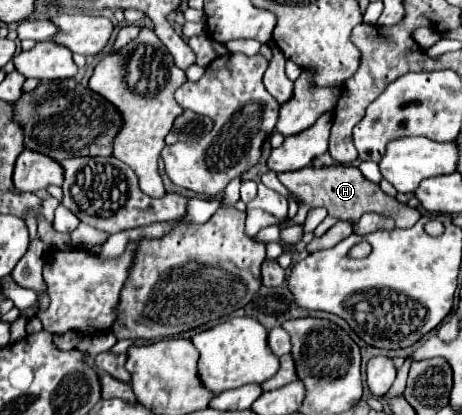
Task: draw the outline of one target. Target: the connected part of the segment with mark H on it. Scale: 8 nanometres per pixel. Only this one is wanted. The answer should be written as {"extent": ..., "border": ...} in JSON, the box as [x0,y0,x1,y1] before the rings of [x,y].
{"extent":[278,164,420,230],"border":[[[332,164],[332,166],[320,166],[320,168],[302,168],[298,172],[282,172],[278,174],[278,180],[290,190],[294,192],[300,200],[302,206],[298,210],[298,214],[288,220],[286,224],[280,224],[280,230],[290,228],[294,224],[302,224],[306,220],[306,214],[312,206],[324,206],[328,210],[330,216],[338,218],[338,220],[358,220],[364,212],[378,212],[384,214],[388,218],[392,218],[396,222],[398,228],[410,228],[420,220],[420,212],[416,208],[408,208],[404,204],[400,204],[396,198],[386,196],[378,184],[368,182],[360,170],[352,164]]]}

